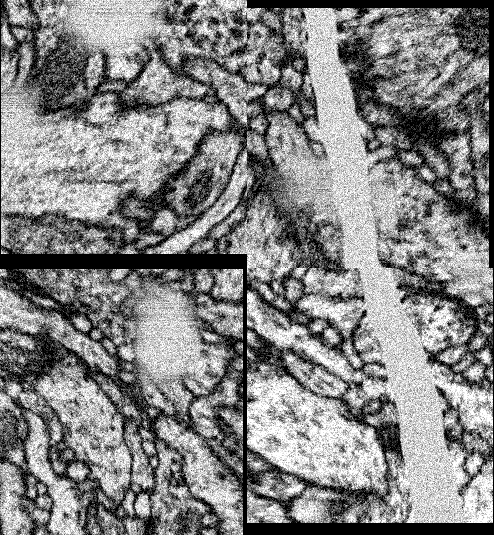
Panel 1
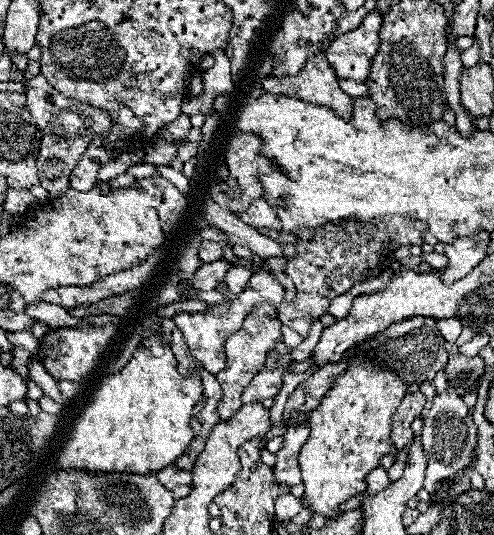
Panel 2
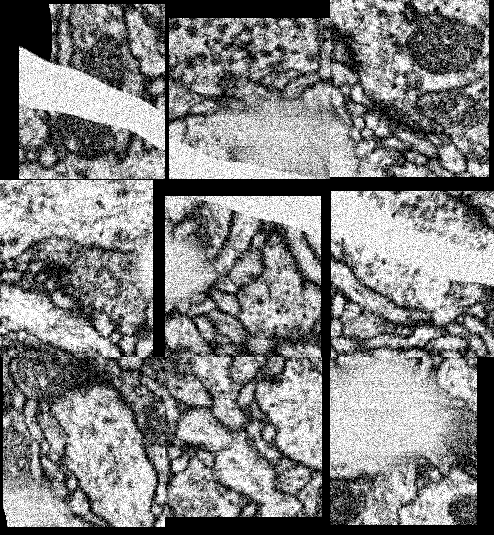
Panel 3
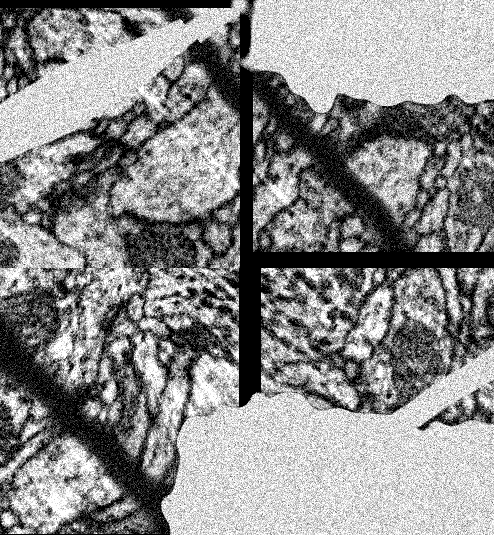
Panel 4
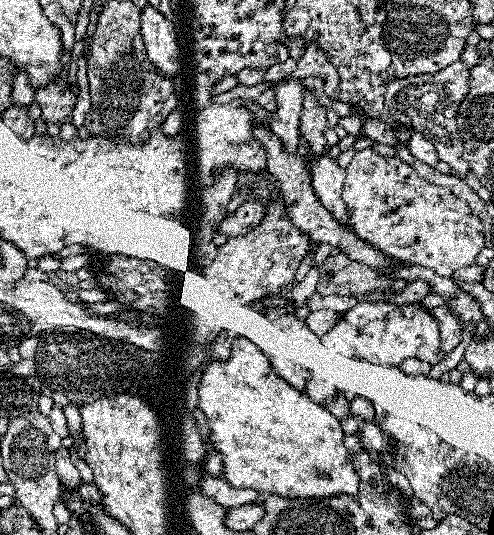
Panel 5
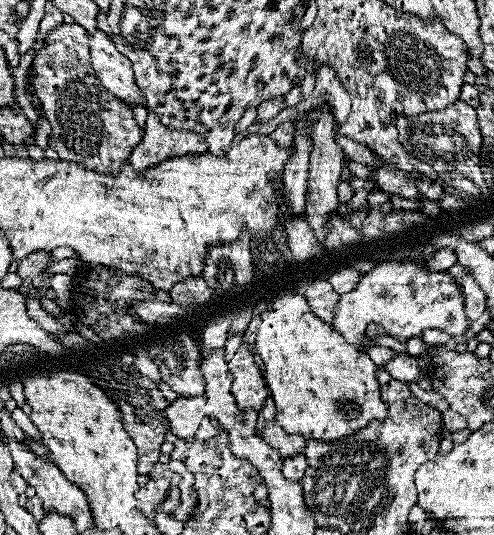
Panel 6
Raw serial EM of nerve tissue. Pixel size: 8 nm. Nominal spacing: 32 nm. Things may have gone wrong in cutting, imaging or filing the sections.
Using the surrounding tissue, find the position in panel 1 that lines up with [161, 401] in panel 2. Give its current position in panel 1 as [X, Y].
[275, 416]

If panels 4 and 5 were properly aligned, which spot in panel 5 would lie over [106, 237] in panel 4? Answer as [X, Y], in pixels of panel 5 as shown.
[362, 524]

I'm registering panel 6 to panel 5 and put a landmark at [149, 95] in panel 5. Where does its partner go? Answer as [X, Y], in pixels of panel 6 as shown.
[111, 124]

